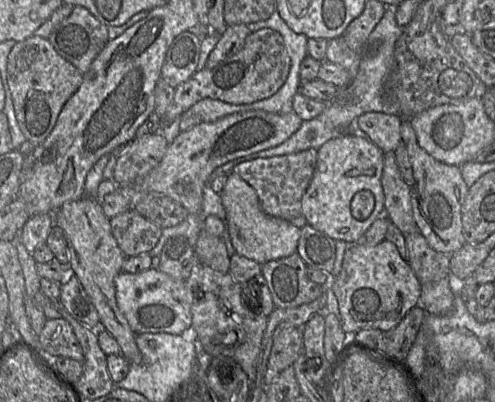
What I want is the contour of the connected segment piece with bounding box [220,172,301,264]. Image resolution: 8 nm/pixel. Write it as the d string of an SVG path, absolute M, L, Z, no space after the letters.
M232 172L220 193L226 211L226 225L237 253L260 264L287 257L297 250L300 230L287 220L266 214L260 205L255 189Z

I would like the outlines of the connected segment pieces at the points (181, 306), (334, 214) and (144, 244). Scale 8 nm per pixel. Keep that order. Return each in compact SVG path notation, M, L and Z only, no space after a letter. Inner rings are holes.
M150 268L139 273L121 272L115 277L114 283L117 305L135 334L181 334L191 326L194 291L186 280L176 279L156 268Z
M359 132L324 143L317 150L311 182L302 196L302 212L309 225L334 240L358 243L384 211L381 176L384 152Z
M129 209L110 219L111 231L126 256L148 253L162 236L162 228Z

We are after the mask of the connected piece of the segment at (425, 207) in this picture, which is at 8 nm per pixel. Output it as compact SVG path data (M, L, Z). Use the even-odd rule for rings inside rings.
M403 119L401 138L413 168L411 206L417 227L431 248L437 252L453 254L466 243L463 236L461 207L469 186L461 175L460 166L442 163L420 147L409 119Z

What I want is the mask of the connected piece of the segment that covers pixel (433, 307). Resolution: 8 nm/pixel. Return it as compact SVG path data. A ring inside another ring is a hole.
M444 278L436 284L423 284L417 306L427 314L444 315L453 308L454 294L449 278Z

